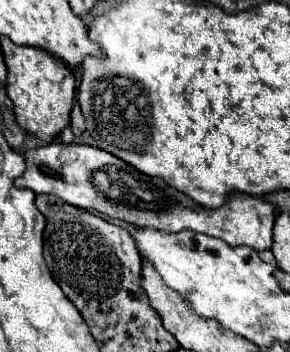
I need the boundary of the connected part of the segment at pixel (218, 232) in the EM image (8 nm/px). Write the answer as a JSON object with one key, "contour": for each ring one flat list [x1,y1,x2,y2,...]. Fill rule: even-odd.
{"contour":[[54,141,46,147,26,151,24,157,26,171,20,179,16,179,16,185,32,189,36,195,56,195,74,207,98,211,108,217,122,219,138,227,152,227,164,233,192,229,196,233,222,239,230,247,248,245,256,251,266,251,274,243,274,207,260,197,234,193,220,209,206,209,176,189,170,189,170,185,166,185,162,179,148,177,126,165,122,159,90,145,66,145],[98,171,106,175,108,185,104,189,94,185,94,175]]}

